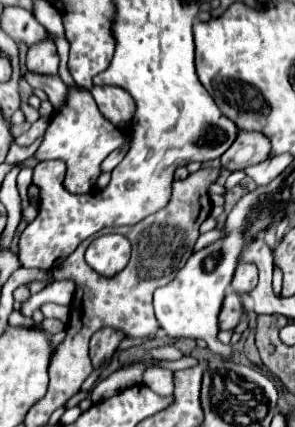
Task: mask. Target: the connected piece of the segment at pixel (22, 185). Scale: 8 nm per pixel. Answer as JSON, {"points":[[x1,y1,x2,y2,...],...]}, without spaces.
{"points":[[22,169,17,176,17,187,18,191,20,191,23,210,28,207,28,195,26,195,26,191,28,191,28,185,30,183,32,183,32,169]]}

